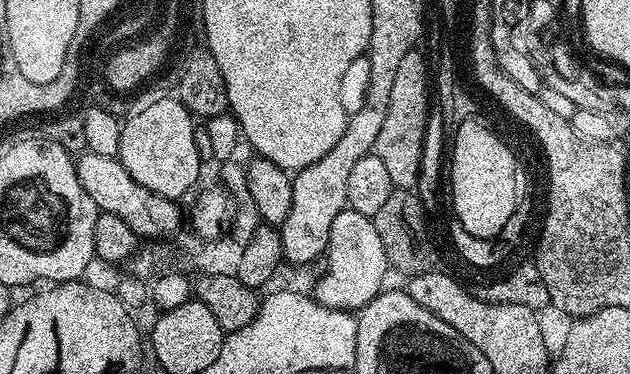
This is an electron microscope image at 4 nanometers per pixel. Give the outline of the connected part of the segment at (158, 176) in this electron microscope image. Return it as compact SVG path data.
M177 97L158 98L122 122L117 159L128 168L128 176L136 184L144 184L144 188L165 198L182 200L204 169L202 157L196 152L195 125L194 115L187 112Z

